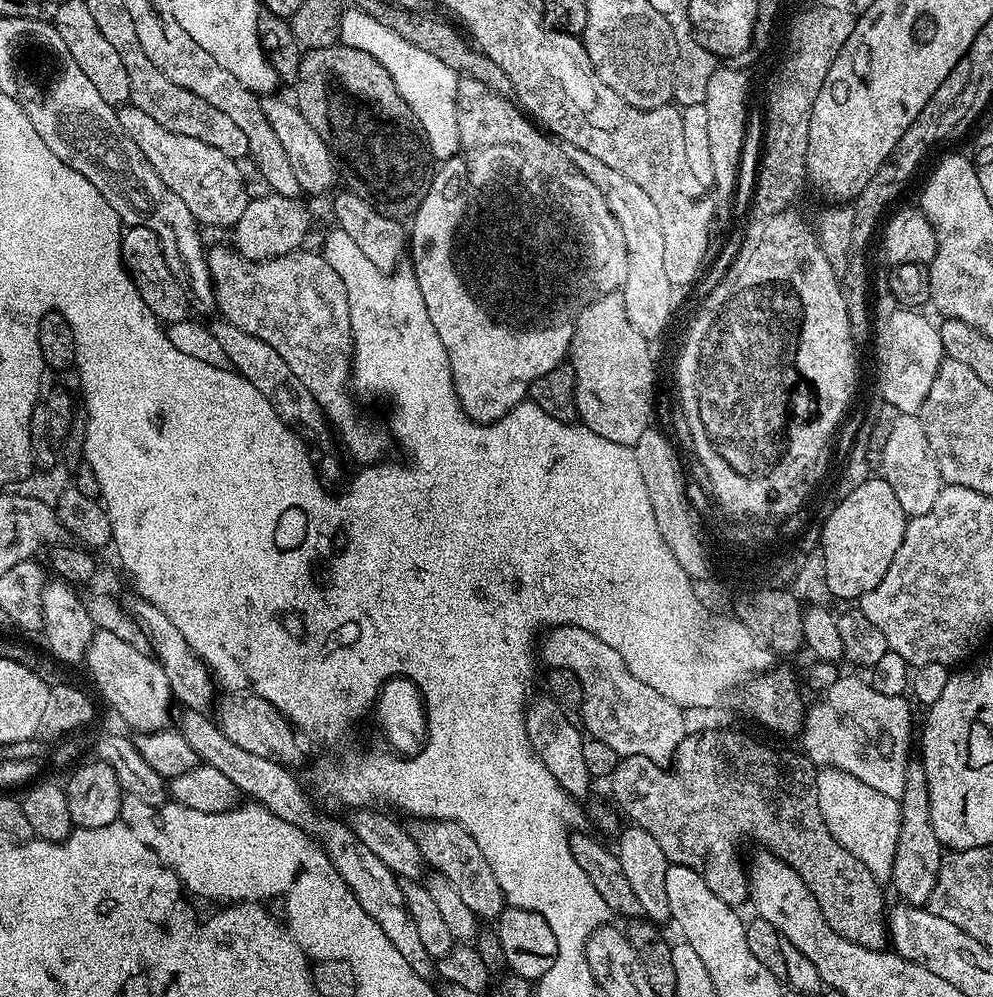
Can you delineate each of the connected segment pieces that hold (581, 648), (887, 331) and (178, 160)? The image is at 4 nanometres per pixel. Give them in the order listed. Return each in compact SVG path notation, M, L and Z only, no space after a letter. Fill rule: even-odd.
M561 624L543 637L538 656L545 660L549 669L565 667L577 675L584 695L582 724L589 737L600 739L620 758L645 756L655 764L667 765L675 757L686 735L685 713L670 702L670 698L662 698L654 686L646 686L646 682L634 678L614 646L606 646L606 642L590 634L590 630Z
M901 307L894 310L880 320L884 328L874 328L874 360L876 364L884 360L884 384L879 391L889 409L897 408L895 411L900 414L916 414L933 385L940 364L946 359L944 347L939 327L931 324L923 311Z
M130 102L116 108L116 117L130 142L142 150L142 158L154 166L154 174L158 174L158 178L162 178L162 182L166 182L166 186L186 202L196 221L204 226L213 224L216 228L228 230L238 222L238 218L242 218L250 193L244 185L241 165L237 161L222 154L222 150L214 150L214 146L206 146L206 142L198 142L198 138L186 138L186 134L174 134L174 130L158 126L150 114L138 110Z

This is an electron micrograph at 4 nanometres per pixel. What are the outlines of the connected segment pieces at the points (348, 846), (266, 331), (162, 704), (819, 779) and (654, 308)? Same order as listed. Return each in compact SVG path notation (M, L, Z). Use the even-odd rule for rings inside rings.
M184 708L181 713L178 731L182 738L186 738L186 742L190 742L190 750L194 750L197 761L214 766L214 770L222 770L222 774L234 782L240 793L263 805L290 826L298 826L301 834L317 832L320 835L319 847L324 849L334 870L338 870L342 882L346 882L354 898L358 898L358 906L362 906L362 910L366 910L366 914L370 914L370 918L382 926L382 934L386 934L390 943L401 952L402 958L406 958L410 970L414 970L414 974L423 980L431 981L434 976L434 957L426 954L426 946L414 926L414 918L410 918L410 910L406 910L406 898L400 889L401 881L390 871L388 864L382 862L374 850L362 846L343 819L334 820L326 813L319 812L285 765L270 758L258 758L258 754L250 754L250 750L234 746L234 742L222 734L211 715L189 708Z
M224 244L207 249L219 315L238 326L238 330L262 338L262 342L282 354L286 366L290 366L302 386L314 394L331 427L344 435L357 465L383 461L389 437L371 428L352 401L350 302L346 286L334 266L330 266L319 251L297 250L269 260L248 260L235 248Z
M96 630L88 647L87 668L105 702L133 728L133 733L163 732L169 727L168 707L173 706L174 697L170 682L166 682L166 670L162 670L155 655L122 642L118 634Z
M821 767L816 774L816 785L818 806L830 834L834 834L836 841L850 850L850 854L854 854L854 858L858 858L858 862L862 862L876 880L887 881L892 875L894 850L898 846L900 801L834 767Z
M572 148L570 157L572 165L605 195L606 202L625 235L628 277L622 289L622 299L630 322L646 338L662 335L668 319L672 316L674 285L670 278L666 278L666 258L658 209L655 208L654 202L650 202L650 194L646 194L642 186L630 182L626 174L620 174L606 162L594 158L594 154L586 154L586 150L581 148Z

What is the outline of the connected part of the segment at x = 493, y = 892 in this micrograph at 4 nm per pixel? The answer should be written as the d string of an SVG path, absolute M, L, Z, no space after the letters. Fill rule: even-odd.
M421 820L409 823L407 830L414 838L425 865L432 872L442 874L446 882L454 885L455 892L466 901L470 910L474 910L477 918L484 922L492 922L499 917L506 907L502 886L498 886L498 878L494 878L490 862L482 858L478 842L474 842L471 834L457 820Z

